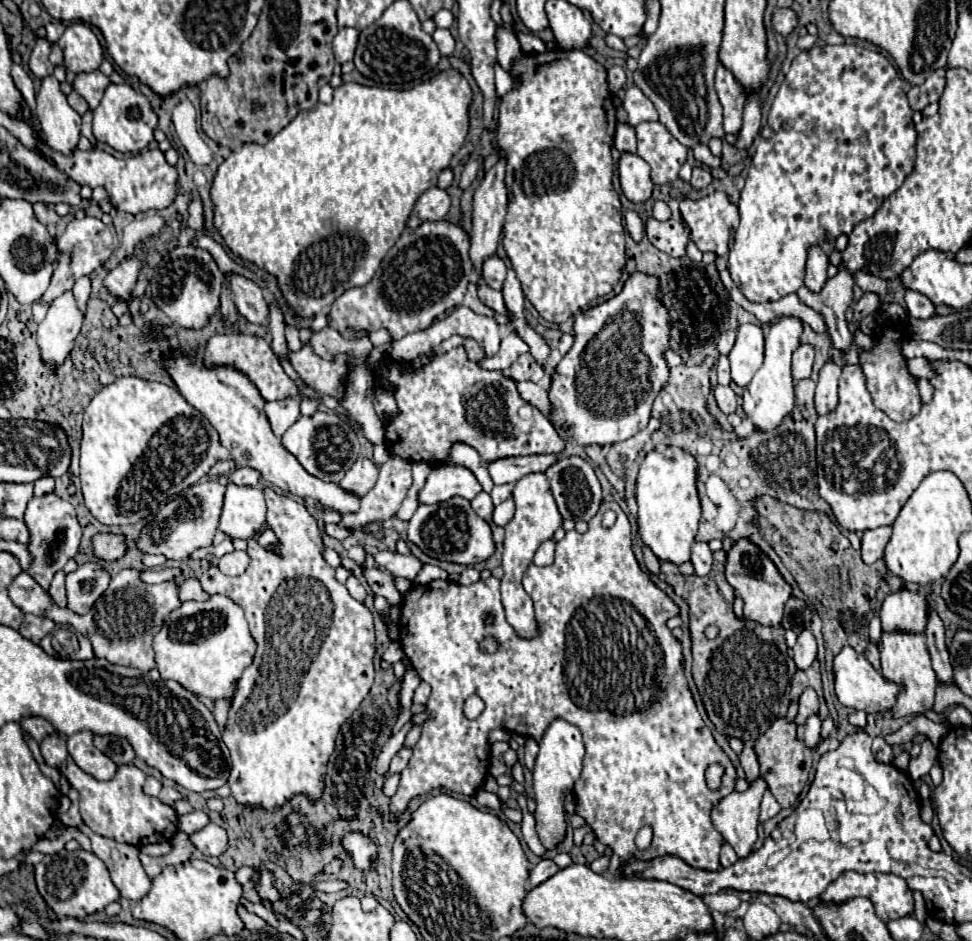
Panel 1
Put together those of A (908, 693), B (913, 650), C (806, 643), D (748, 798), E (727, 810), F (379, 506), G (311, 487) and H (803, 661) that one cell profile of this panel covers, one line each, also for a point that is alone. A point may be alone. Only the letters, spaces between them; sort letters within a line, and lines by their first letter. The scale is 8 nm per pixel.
A B
C H
D E
F
G

